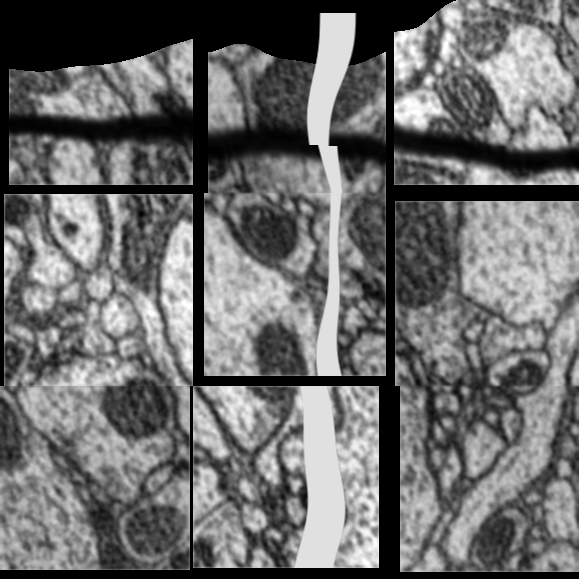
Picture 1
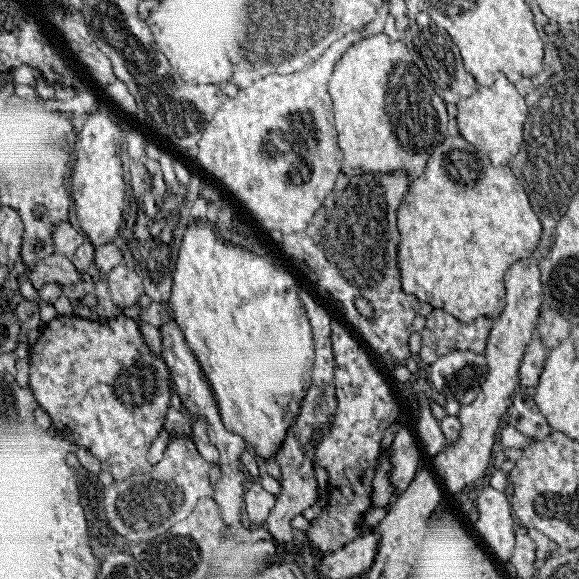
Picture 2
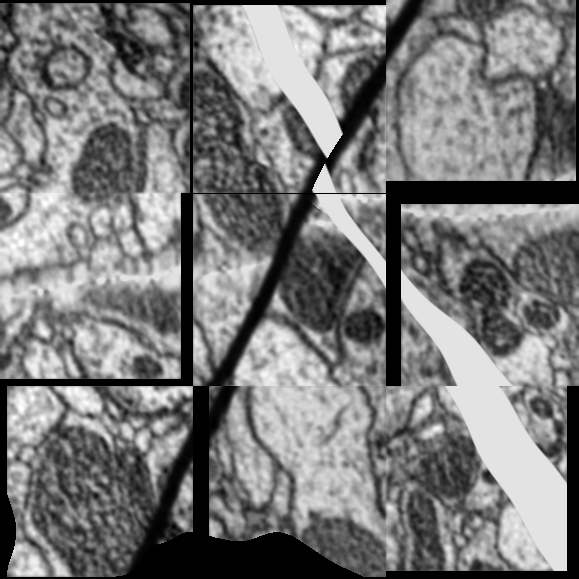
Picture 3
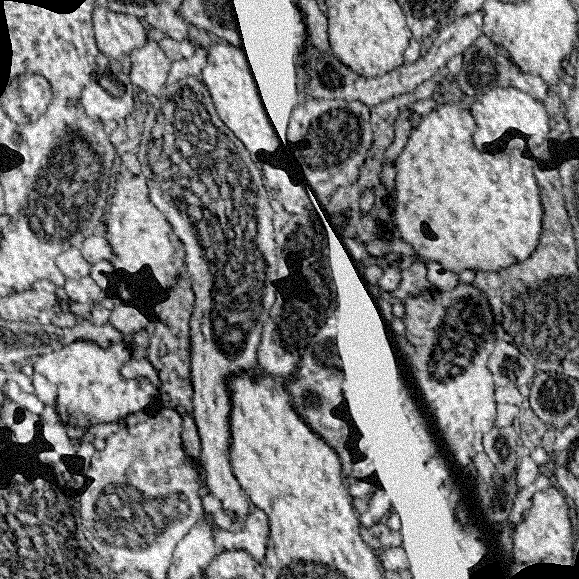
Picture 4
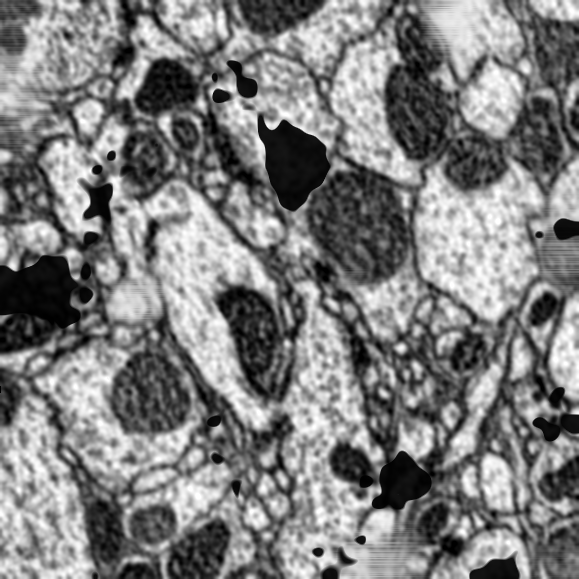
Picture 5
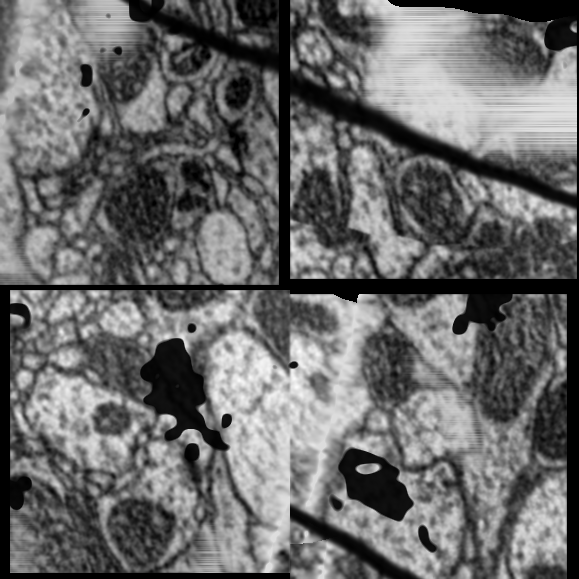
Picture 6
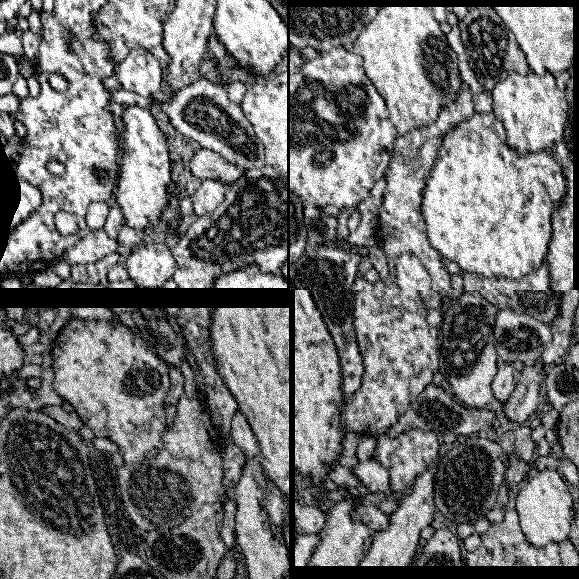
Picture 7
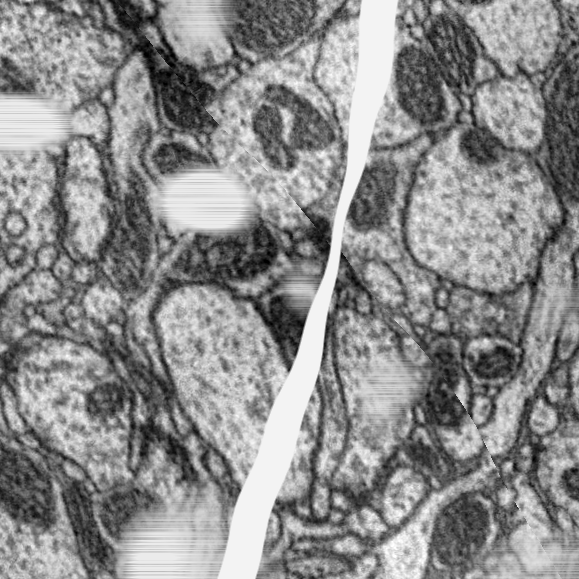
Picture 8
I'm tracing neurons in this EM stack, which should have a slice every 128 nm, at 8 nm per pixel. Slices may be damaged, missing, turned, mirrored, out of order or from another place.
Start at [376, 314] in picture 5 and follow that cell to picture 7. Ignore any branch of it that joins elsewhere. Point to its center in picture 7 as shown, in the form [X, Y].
[404, 227]

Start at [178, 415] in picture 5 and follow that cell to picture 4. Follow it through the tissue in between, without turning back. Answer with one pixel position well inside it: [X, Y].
[90, 391]

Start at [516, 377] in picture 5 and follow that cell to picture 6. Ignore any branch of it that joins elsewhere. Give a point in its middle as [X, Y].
[221, 19]

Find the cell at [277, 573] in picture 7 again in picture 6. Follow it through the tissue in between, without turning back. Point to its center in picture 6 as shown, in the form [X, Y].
[232, 518]

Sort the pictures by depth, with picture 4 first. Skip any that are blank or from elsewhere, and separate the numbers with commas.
4, 3, 6, 7, 8, 2, 1, 5

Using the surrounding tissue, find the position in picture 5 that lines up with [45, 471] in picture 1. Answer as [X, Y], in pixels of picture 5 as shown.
[43, 459]

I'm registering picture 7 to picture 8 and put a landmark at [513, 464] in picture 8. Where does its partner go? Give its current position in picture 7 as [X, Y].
[533, 438]

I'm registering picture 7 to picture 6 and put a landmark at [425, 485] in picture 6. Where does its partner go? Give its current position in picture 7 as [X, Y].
[517, 169]

